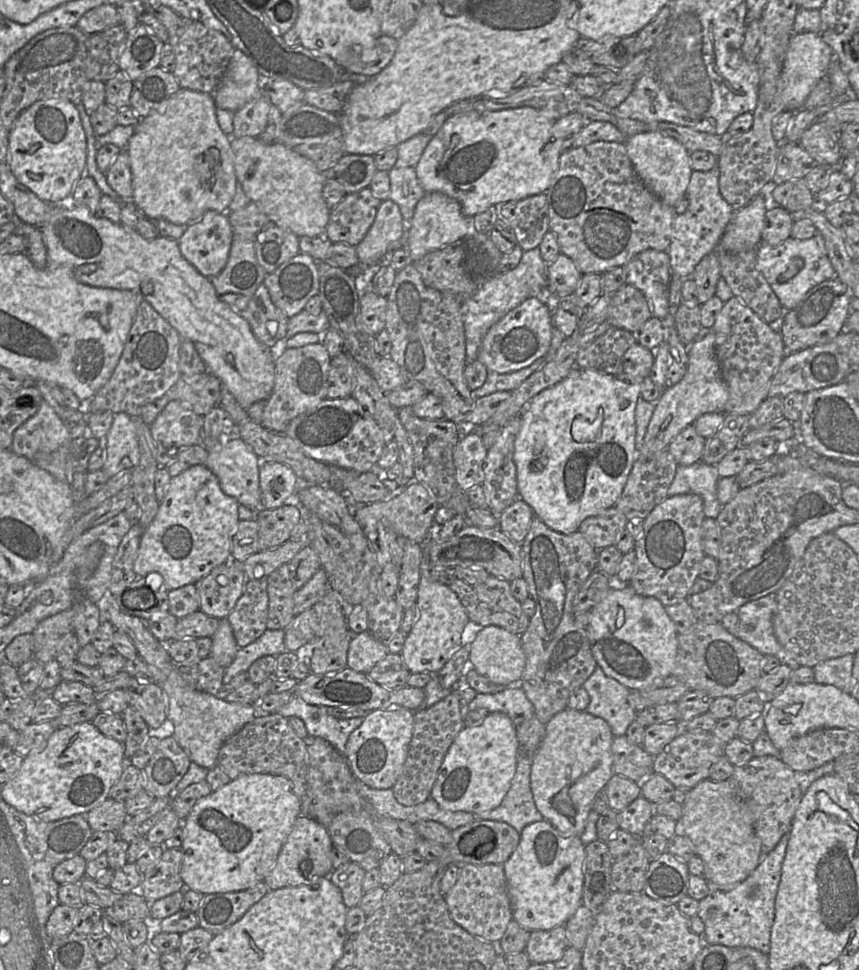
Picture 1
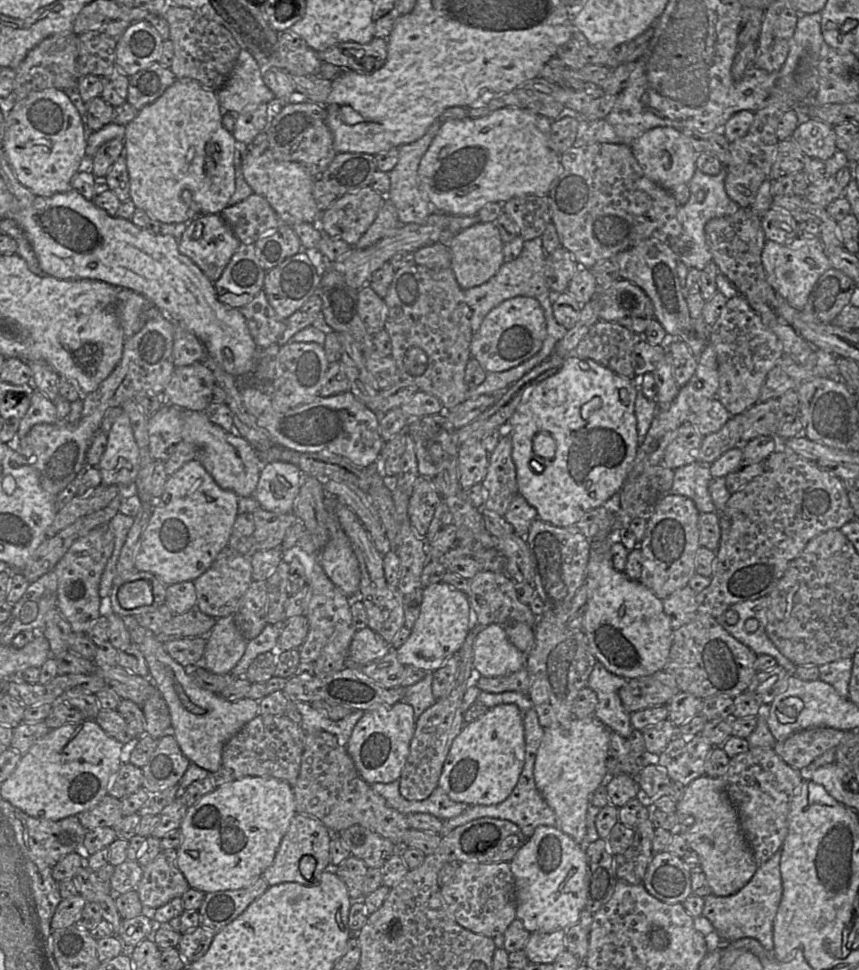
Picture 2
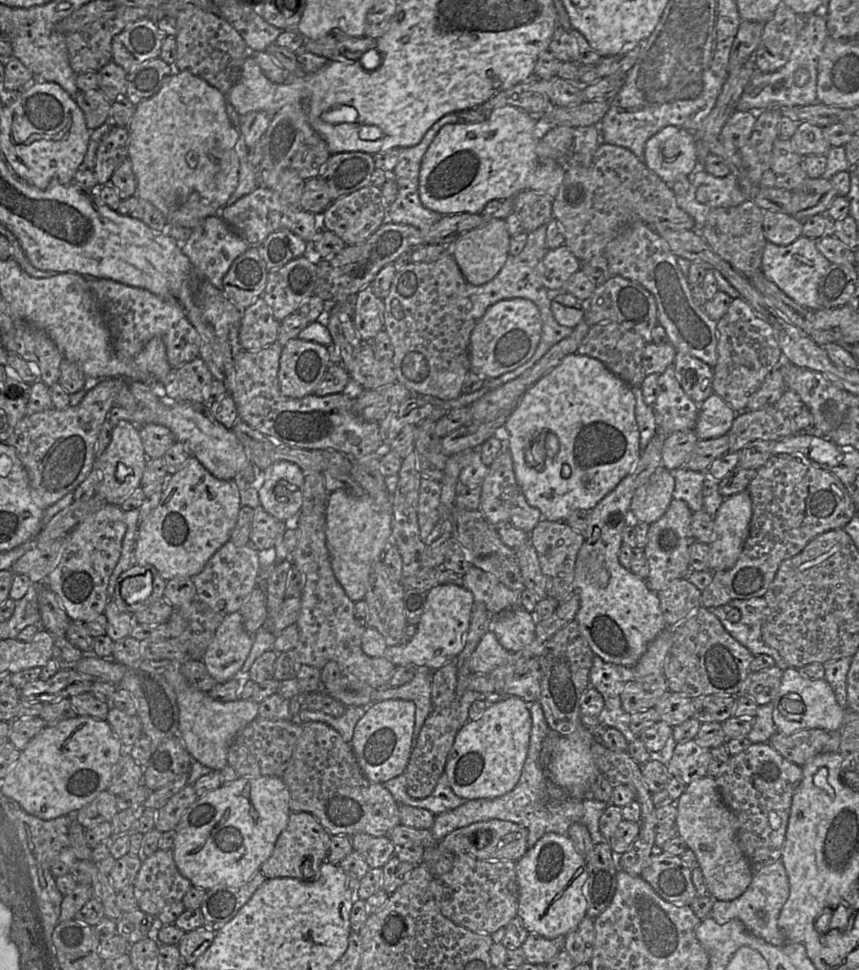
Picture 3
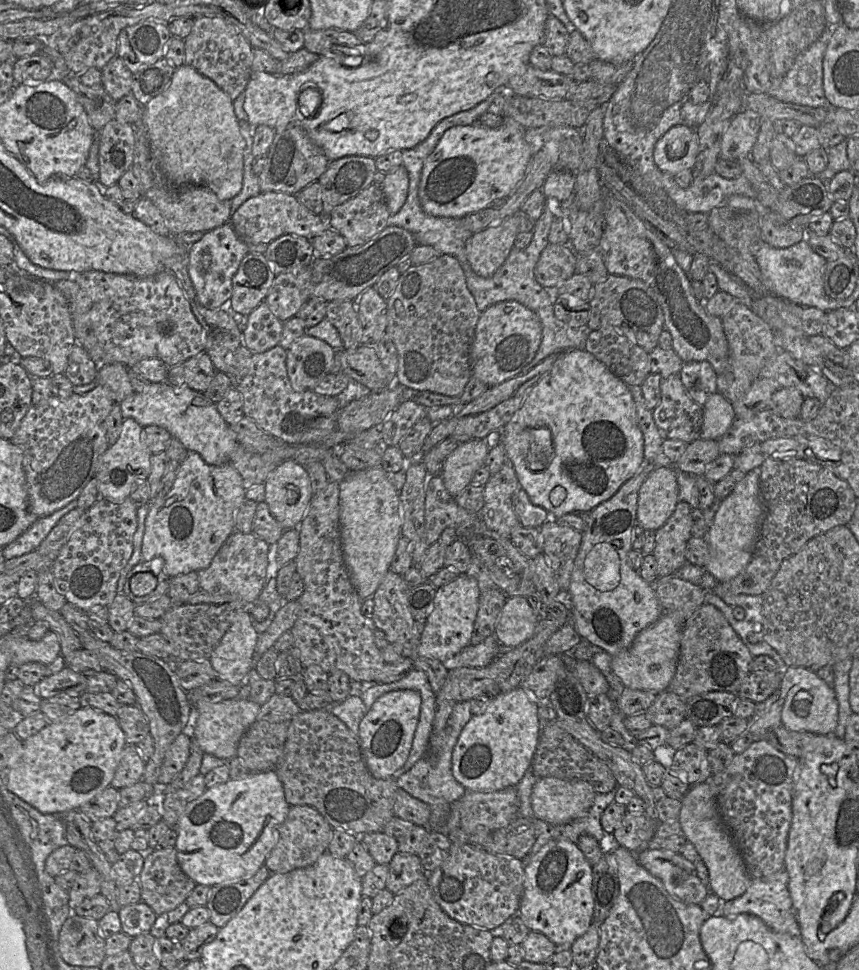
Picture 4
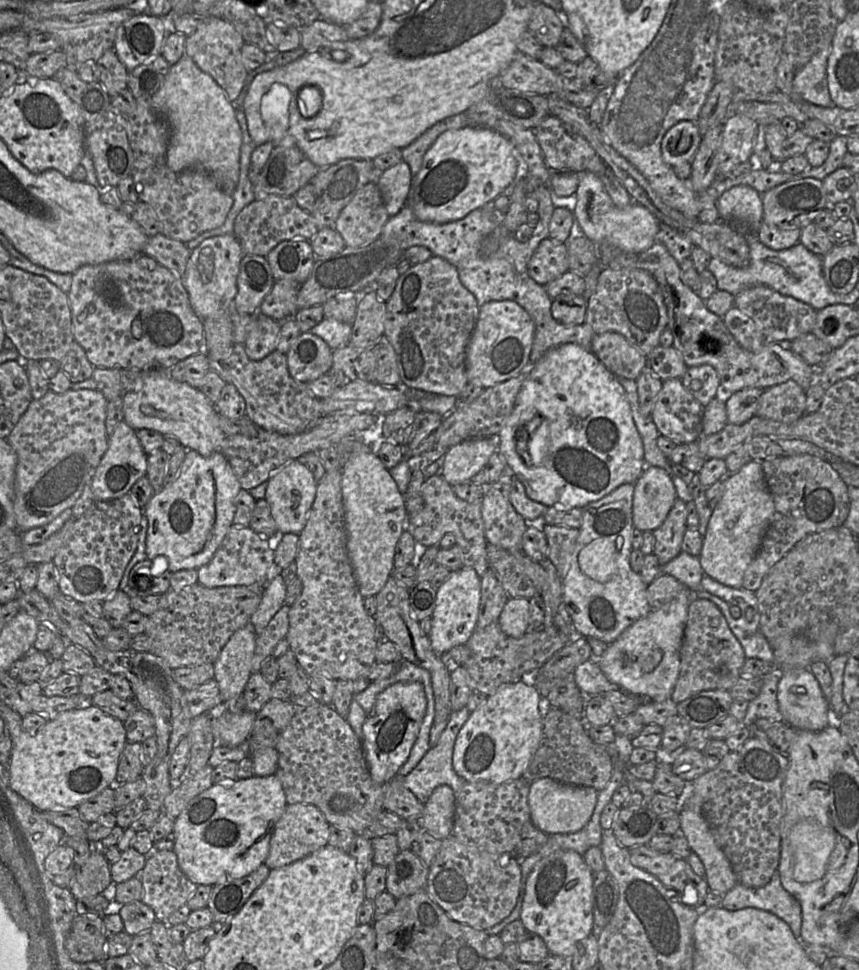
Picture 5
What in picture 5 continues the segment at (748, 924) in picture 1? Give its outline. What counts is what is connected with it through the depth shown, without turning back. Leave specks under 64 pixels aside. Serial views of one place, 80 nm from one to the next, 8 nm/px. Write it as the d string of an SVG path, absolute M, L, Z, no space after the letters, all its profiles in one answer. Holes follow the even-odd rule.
M778 870L770 882L759 888L737 884L723 895L722 908L737 911L744 908L756 908L770 912L782 919L800 941L802 912L799 901L782 886Z

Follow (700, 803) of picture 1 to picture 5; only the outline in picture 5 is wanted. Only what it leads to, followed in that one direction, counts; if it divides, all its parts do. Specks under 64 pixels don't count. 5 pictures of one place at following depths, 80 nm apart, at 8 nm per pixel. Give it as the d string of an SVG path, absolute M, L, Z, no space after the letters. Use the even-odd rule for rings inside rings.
M681 802L679 808L679 817L680 833L686 837L692 852L695 852L702 861L706 871L705 879L709 886L709 890L725 895L738 884L738 880L730 861L723 850L717 845L706 819L701 812L694 811L693 809L684 806L683 802Z

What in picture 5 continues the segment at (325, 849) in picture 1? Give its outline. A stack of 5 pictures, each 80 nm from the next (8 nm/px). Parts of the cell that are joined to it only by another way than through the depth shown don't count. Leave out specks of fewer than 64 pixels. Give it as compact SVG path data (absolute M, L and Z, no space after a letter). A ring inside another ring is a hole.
M287 804L284 813L275 824L270 849L265 864L270 870L302 859L318 849L328 845L330 824L323 813L313 804Z

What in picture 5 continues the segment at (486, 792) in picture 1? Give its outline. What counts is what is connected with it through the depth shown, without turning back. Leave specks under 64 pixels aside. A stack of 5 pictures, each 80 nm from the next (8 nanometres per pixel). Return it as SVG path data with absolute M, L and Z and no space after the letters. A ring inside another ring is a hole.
M522 680L502 684L493 695L488 696L484 704L470 713L468 720L456 737L453 751L455 772L465 781L488 781L495 784L523 777L523 773L530 765L542 737L544 718L539 710L540 699L541 695L538 689Z

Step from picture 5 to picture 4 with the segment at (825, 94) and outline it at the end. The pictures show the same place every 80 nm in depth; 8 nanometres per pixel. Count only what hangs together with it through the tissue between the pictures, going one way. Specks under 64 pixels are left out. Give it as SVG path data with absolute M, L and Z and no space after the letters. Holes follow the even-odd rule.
M827 24L821 37L799 52L793 66L781 79L771 77L768 94L783 102L809 107L831 108L823 88L823 57L838 25Z

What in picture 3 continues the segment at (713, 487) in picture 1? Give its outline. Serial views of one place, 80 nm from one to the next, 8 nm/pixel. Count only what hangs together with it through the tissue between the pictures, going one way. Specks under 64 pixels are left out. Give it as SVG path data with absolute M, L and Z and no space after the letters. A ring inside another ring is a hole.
M684 467L671 471L675 479L673 497L688 503L694 512L703 508L703 484L707 472L693 471Z

